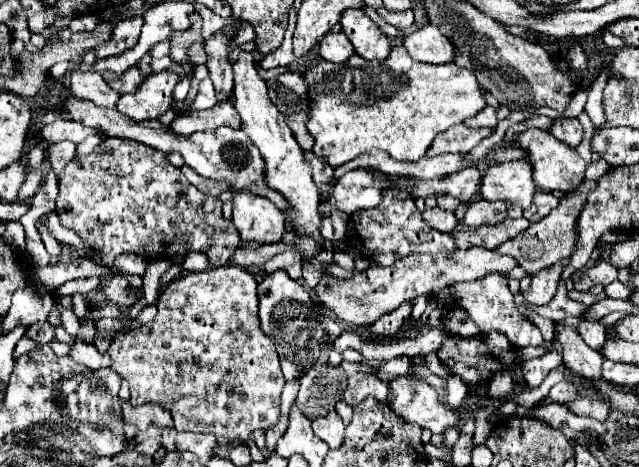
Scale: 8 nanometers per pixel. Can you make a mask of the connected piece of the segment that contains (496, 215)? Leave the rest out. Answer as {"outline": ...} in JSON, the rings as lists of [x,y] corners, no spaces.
{"outline":[[[476,200],[468,206],[466,216],[462,218],[462,226],[466,228],[480,228],[480,226],[496,226],[508,218],[506,204],[502,202],[488,202]]]}

